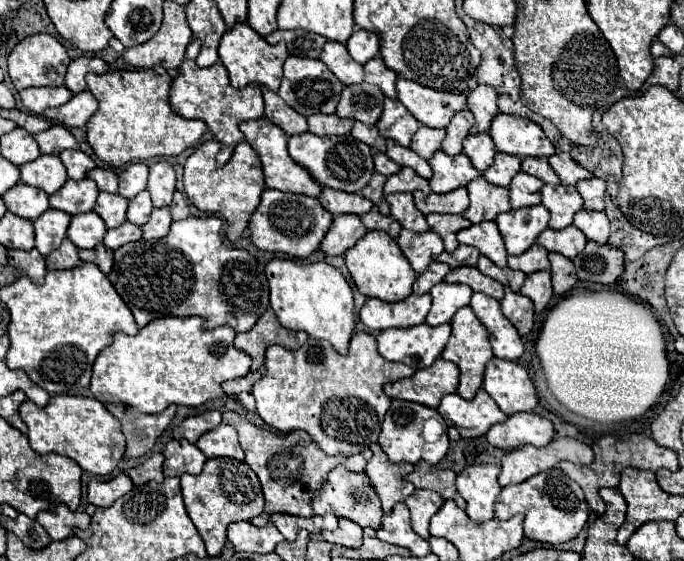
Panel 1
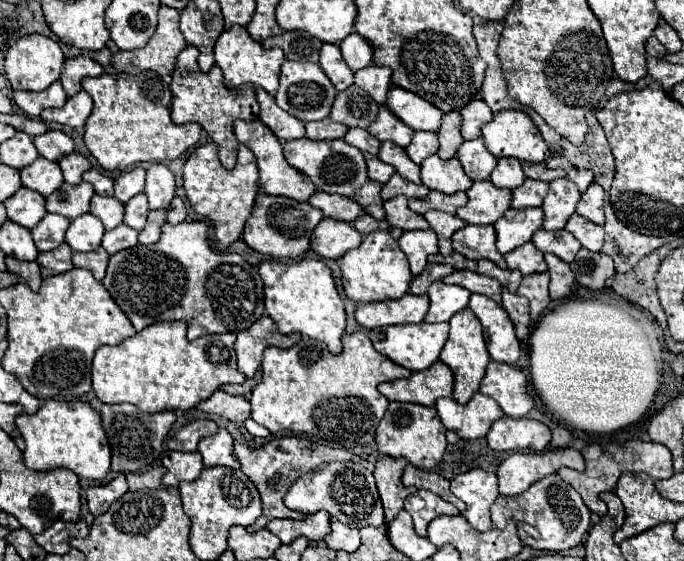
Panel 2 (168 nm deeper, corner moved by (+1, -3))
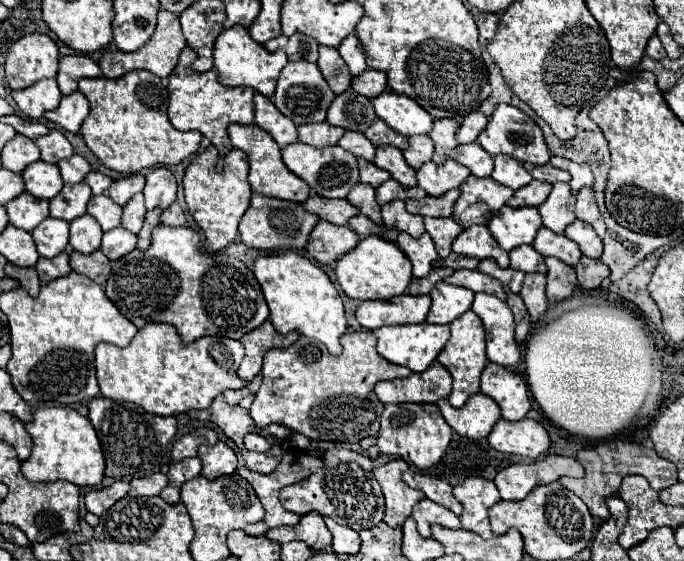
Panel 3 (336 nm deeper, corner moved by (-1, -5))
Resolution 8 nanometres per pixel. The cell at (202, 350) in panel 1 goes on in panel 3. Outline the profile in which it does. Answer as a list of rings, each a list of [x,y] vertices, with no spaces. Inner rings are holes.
[[[148,324],[130,342],[128,348],[118,348],[108,342],[96,346],[96,372],[102,396],[118,402],[134,402],[150,414],[174,416],[188,410],[206,410],[212,400],[228,388],[244,388],[246,382],[238,378],[236,370],[244,358],[244,346],[238,340],[228,340],[224,336],[204,336],[192,344],[184,344],[176,334],[174,326]]]

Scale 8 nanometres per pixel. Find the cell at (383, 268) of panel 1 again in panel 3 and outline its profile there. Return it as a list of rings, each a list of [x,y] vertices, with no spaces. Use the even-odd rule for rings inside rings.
[[[376,236],[362,238],[354,250],[340,256],[334,272],[344,294],[356,300],[388,300],[400,296],[406,292],[406,286],[412,280],[412,264],[406,254],[396,244]]]

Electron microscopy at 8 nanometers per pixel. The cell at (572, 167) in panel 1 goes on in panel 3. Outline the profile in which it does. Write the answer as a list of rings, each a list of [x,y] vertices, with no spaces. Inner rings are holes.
[[[552,156],[550,164],[556,166],[556,168],[564,168],[564,170],[568,170],[568,172],[572,174],[572,180],[570,180],[572,194],[576,194],[576,192],[578,192],[580,188],[584,188],[584,186],[592,186],[592,184],[594,184],[592,170],[590,170],[590,166],[586,166],[586,164],[574,164],[574,162],[570,162],[570,160],[566,160],[566,158],[558,158],[558,156]]]

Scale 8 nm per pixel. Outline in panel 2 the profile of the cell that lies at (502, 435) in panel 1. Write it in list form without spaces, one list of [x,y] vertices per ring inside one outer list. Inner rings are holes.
[[[504,416],[492,424],[486,440],[488,446],[498,452],[542,452],[550,442],[550,430],[546,424],[530,418]]]

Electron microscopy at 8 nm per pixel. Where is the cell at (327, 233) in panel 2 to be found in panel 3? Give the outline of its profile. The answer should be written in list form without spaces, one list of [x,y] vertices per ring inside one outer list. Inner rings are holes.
[[[320,220],[310,234],[308,254],[320,264],[334,264],[338,256],[350,252],[358,244],[360,236],[350,230],[350,226],[336,226]]]

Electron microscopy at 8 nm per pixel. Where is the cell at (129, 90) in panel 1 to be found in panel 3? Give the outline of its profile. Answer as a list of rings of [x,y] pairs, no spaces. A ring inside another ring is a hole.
[[[134,70],[118,80],[106,80],[106,78],[82,78],[78,82],[78,90],[88,98],[90,102],[90,114],[82,122],[82,138],[88,144],[88,148],[102,160],[102,164],[114,172],[120,174],[134,174],[144,168],[156,168],[156,166],[172,166],[180,164],[188,156],[196,154],[200,150],[200,132],[180,132],[172,128],[166,106],[168,106],[168,90],[162,84],[162,80],[146,70]]]

